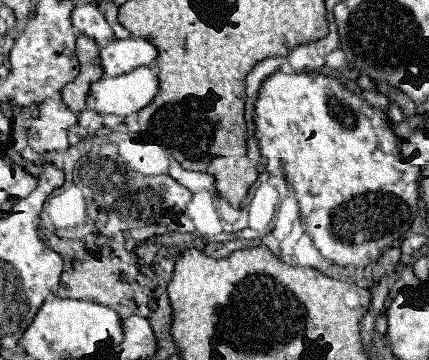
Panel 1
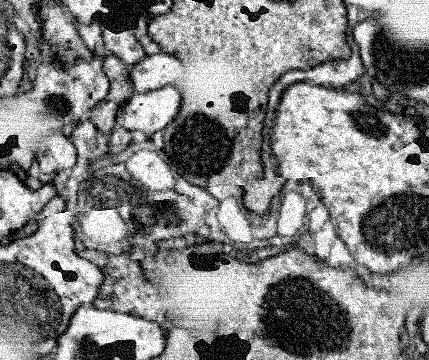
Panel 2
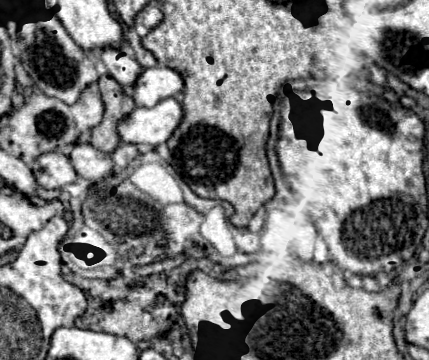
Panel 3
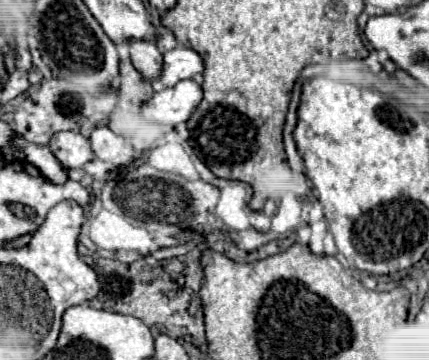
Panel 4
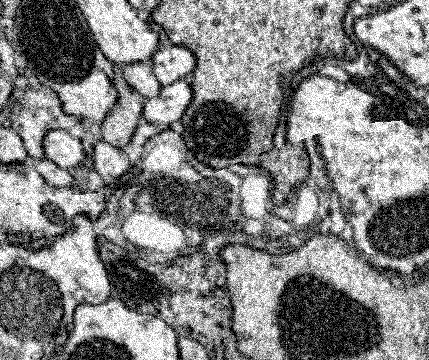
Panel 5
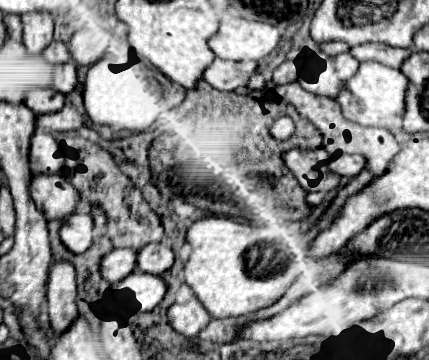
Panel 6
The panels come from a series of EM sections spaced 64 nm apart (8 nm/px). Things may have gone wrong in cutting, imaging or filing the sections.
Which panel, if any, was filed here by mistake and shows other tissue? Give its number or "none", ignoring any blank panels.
6

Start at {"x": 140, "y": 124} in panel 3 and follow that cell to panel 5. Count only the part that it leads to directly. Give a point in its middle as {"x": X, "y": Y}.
{"x": 171, "y": 106}

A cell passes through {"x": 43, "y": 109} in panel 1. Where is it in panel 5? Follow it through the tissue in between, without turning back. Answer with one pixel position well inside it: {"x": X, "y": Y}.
{"x": 111, "y": 163}

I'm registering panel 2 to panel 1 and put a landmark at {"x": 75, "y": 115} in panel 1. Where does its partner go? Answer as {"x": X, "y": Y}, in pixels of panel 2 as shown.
{"x": 101, "y": 134}

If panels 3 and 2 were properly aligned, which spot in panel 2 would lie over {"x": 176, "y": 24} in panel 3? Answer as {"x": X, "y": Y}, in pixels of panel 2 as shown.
{"x": 183, "y": 11}

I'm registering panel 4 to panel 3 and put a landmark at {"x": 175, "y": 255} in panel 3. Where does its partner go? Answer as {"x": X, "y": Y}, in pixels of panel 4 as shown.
{"x": 188, "y": 238}

